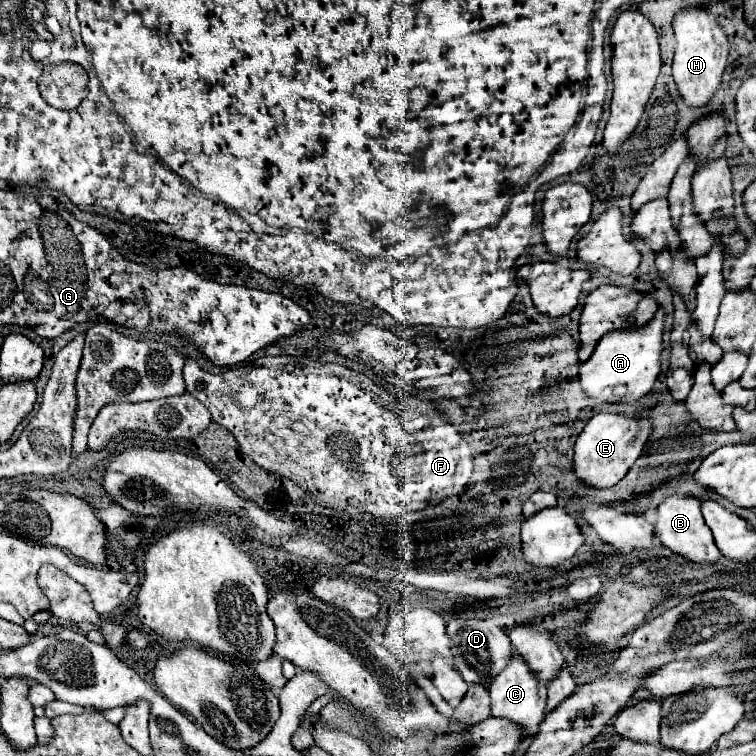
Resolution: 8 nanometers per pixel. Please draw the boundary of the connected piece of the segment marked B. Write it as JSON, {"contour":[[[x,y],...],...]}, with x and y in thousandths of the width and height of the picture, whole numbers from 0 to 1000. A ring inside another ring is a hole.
{"contour":[[[884,656],[876,667],[870,667],[868,672],[868,693],[865,693],[865,706],[873,712],[873,717],[886,725],[889,730],[934,746],[934,743],[947,743],[952,738],[952,728],[944,720],[942,704],[934,696],[929,677],[926,677],[926,661],[915,659],[915,656]]]}

